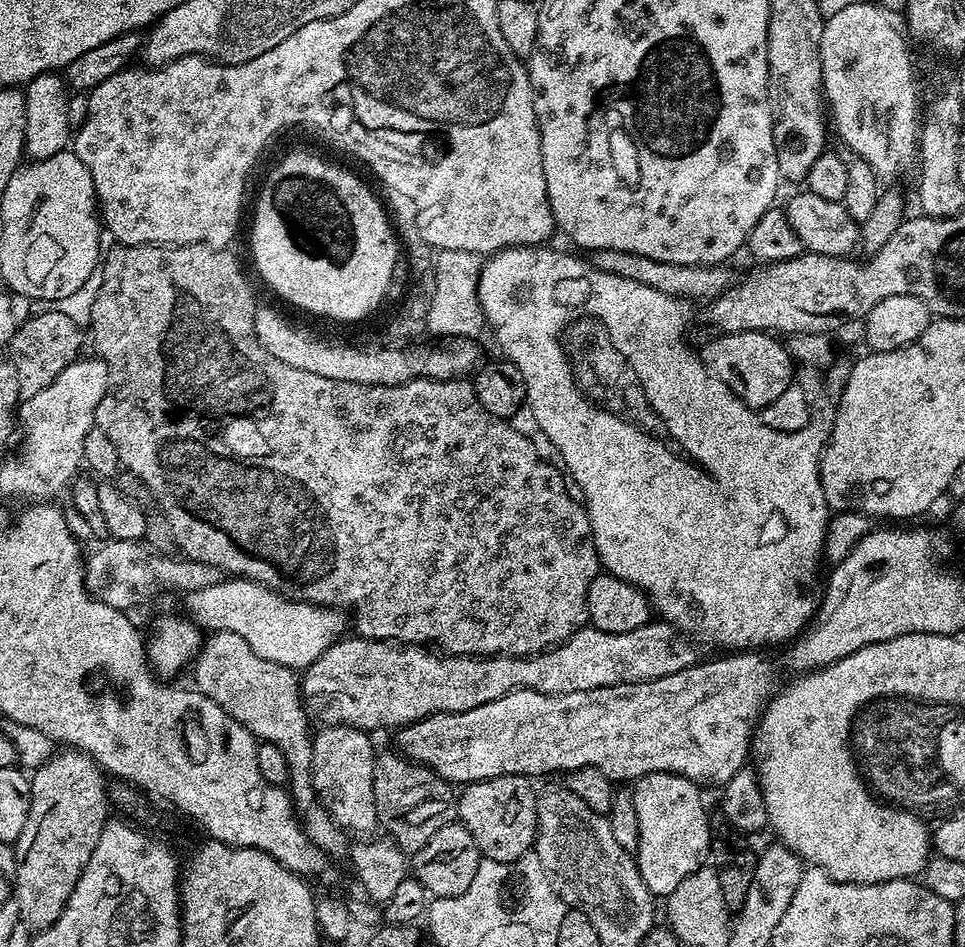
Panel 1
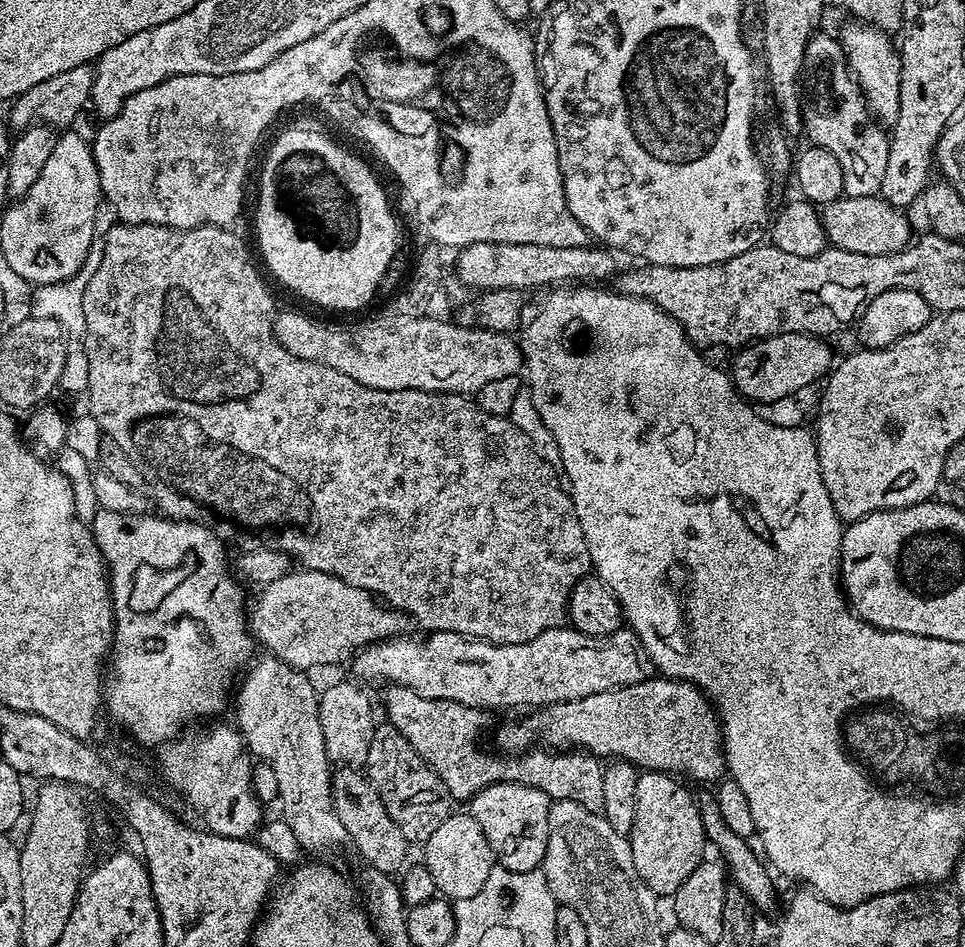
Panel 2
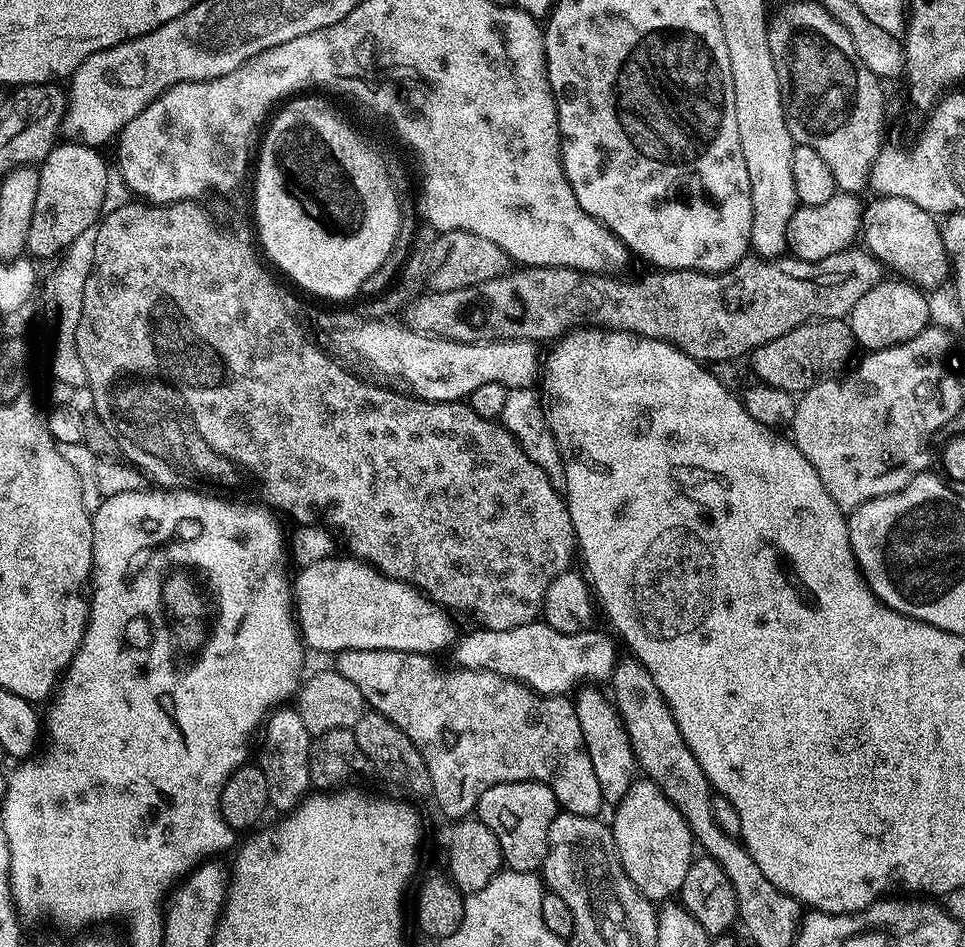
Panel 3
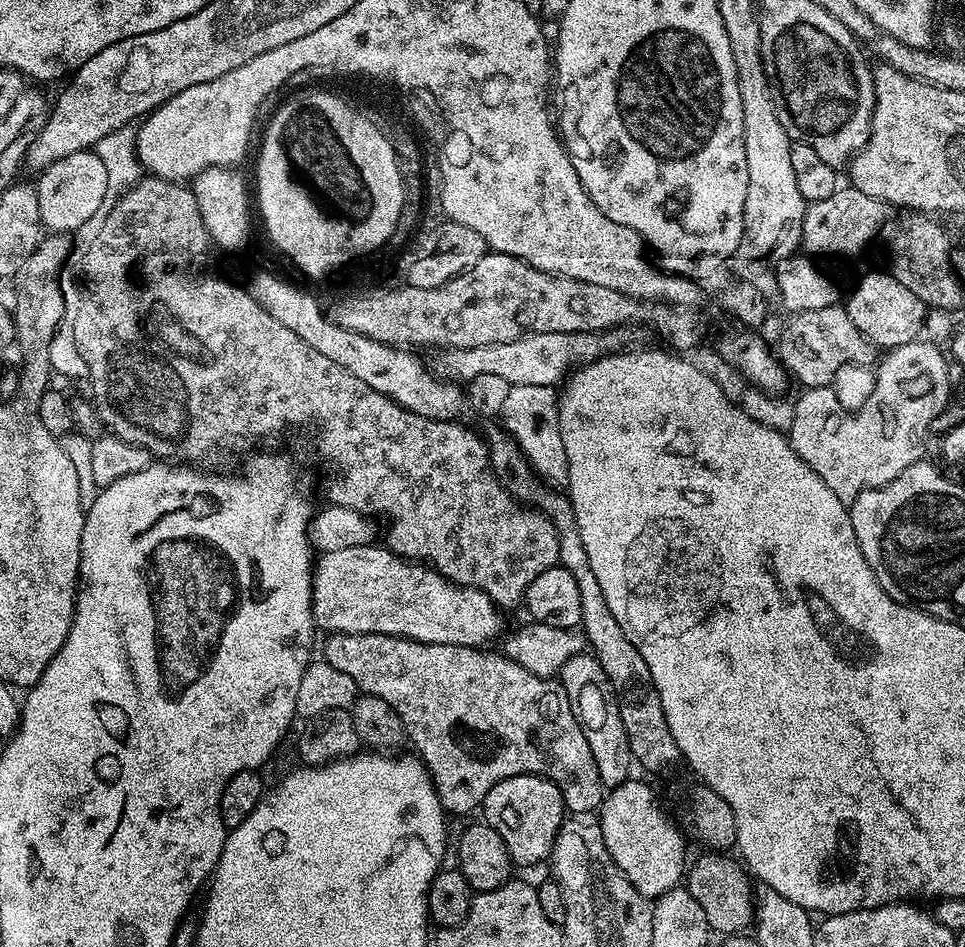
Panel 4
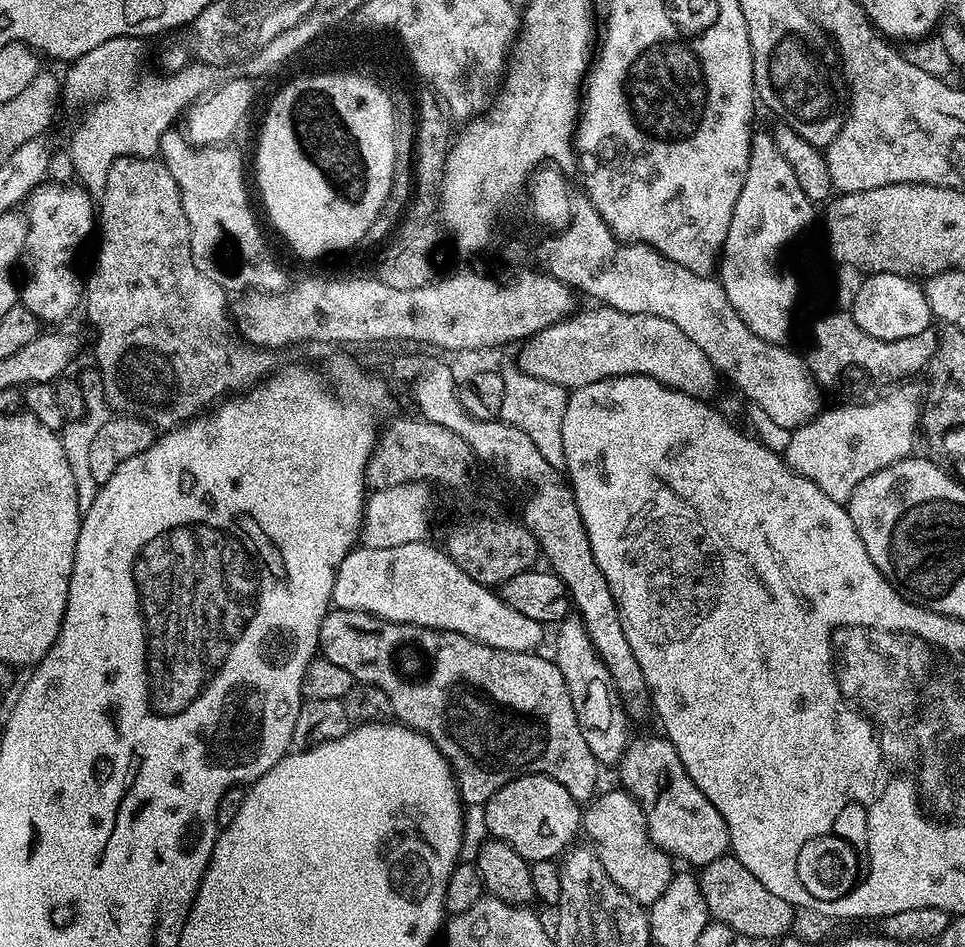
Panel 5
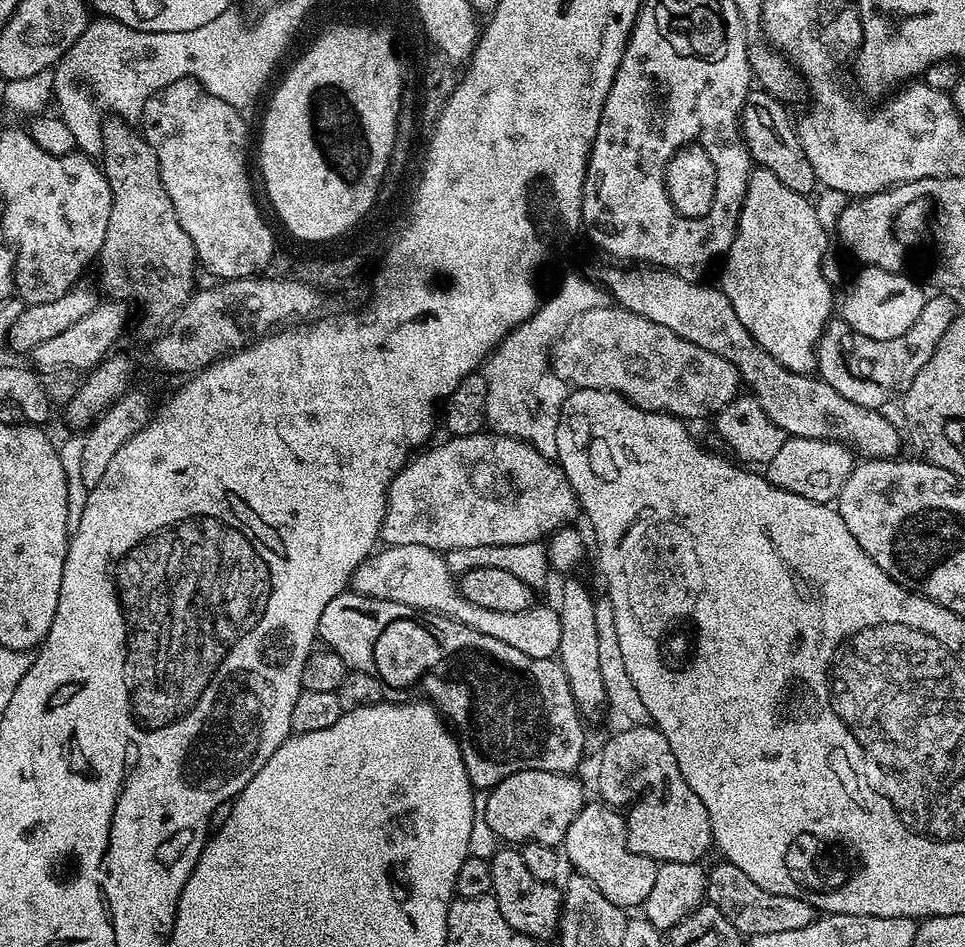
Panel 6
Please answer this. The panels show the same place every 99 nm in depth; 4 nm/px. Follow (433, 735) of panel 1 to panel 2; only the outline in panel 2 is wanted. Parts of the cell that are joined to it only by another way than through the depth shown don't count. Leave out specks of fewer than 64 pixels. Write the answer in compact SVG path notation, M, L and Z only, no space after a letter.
M653 678L634 686L606 690L602 694L590 694L586 698L561 704L550 704L533 711L531 715L529 720L512 720L497 732L496 742L503 753L527 752L533 747L532 740L537 740L540 743L537 745L547 746L552 750L580 749L591 752L597 758L625 760L628 764L635 764L640 770L679 774L681 777L689 776L692 780L719 781L726 772L722 721L704 691L685 680Z

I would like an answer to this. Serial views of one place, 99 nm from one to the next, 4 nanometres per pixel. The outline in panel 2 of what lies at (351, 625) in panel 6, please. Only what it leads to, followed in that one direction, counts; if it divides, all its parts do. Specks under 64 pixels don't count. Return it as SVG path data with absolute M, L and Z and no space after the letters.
M389 683L384 692L387 723L398 729L402 738L442 778L453 801L471 801L486 786L525 784L547 794L548 799L569 800L586 806L586 810L603 813L602 778L604 764L591 752L583 750L529 750L519 754L497 754L480 748L485 713L449 700L424 698L412 688Z

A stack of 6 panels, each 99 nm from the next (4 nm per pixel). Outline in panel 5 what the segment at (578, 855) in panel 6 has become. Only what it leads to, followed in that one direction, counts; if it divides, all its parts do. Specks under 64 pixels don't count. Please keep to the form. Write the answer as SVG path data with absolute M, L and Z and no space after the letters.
M601 791L583 809L582 832L592 839L591 847L612 881L636 904L651 906L670 886L674 860L648 838L646 818L637 800L626 791L615 791Z

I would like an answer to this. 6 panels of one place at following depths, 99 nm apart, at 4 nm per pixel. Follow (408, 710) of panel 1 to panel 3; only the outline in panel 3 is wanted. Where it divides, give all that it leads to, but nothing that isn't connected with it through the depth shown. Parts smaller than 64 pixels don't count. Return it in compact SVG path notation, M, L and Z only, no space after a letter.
M533 622L514 626L514 630L477 627L475 631L466 633L461 640L459 637L451 649L459 667L493 672L506 680L516 680L542 696L563 696L589 682L607 681L618 663L617 641L597 630L562 634L546 623Z

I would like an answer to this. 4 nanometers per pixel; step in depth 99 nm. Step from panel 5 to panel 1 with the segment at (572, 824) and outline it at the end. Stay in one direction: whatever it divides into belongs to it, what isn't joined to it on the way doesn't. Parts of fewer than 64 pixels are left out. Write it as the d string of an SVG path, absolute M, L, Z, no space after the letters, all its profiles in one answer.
M499 776L489 780L475 781L463 789L458 796L458 820L470 830L474 842L478 842L478 850L485 860L493 860L499 864L509 864L533 851L538 826L537 789L532 789L533 781L526 776Z

